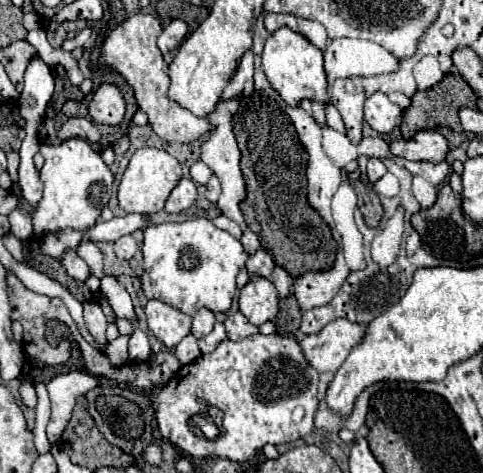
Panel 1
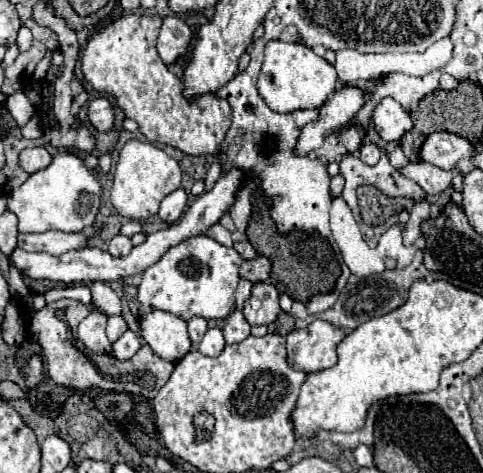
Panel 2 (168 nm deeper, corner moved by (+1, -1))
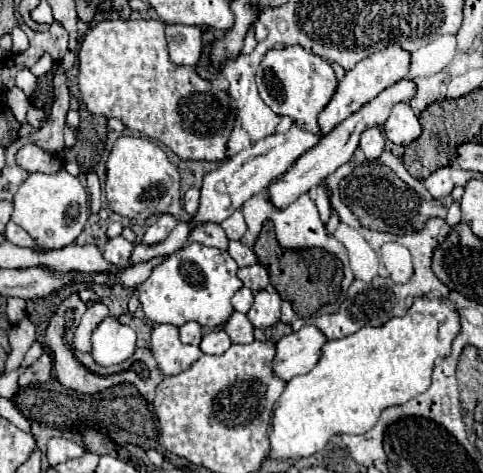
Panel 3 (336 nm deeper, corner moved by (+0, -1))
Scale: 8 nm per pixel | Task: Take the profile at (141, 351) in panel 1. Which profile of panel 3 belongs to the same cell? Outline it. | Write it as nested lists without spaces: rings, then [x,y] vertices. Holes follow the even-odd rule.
[[[115,316],[103,318],[91,334],[91,358],[99,366],[121,364],[135,352],[135,332]]]

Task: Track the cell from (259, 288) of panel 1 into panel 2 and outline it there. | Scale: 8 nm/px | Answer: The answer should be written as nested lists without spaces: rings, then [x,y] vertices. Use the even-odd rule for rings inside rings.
[[[256,282],[250,298],[244,302],[244,318],[254,324],[272,324],[280,314],[278,290],[268,282]]]

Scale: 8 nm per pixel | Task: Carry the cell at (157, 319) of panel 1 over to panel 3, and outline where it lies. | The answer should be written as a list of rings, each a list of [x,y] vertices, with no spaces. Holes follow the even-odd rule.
[[[169,324],[155,326],[151,336],[151,352],[165,376],[181,374],[203,354],[197,346],[181,344],[177,338],[177,328]]]

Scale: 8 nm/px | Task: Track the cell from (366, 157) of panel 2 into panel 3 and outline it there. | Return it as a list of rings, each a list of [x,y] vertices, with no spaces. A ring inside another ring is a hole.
[[[371,126],[371,128],[363,130],[361,140],[359,140],[359,148],[367,160],[377,160],[383,152],[383,144],[385,144],[385,140],[383,140],[379,126]]]

